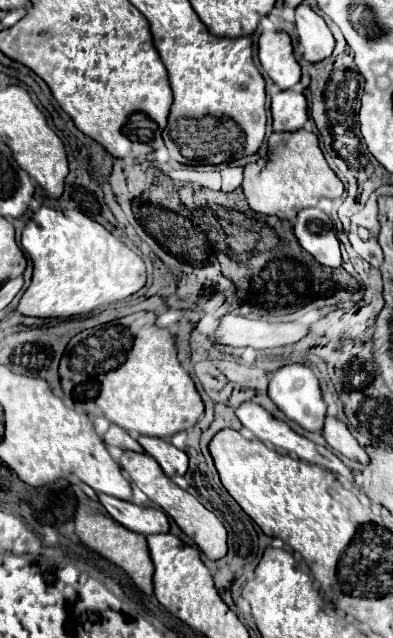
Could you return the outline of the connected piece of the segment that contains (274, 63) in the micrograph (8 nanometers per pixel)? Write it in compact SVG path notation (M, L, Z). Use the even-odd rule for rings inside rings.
M264 31L258 41L258 57L266 75L280 89L292 89L300 81L300 65L294 59L294 49L288 33Z

